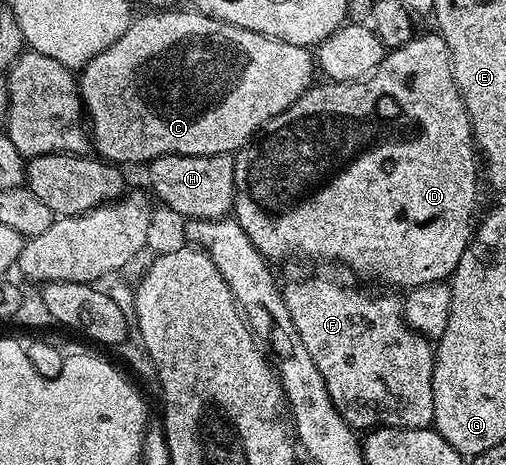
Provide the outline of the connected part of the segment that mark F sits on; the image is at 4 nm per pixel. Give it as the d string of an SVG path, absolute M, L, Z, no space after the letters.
M316 271L313 275L304 275L297 283L284 283L282 290L284 292L284 300L286 301L286 309L290 309L290 317L294 317L294 325L298 329L298 334L302 336L302 342L306 345L306 349L310 352L310 357L314 360L314 365L318 365L318 373L322 373L322 381L326 381L326 393L330 393L330 401L334 401L334 405L338 409L338 413L345 421L350 424L353 429L375 429L377 427L413 427L414 429L422 429L423 427L432 427L434 424L434 389L432 388L432 378L434 377L434 365L436 364L436 356L434 347L429 340L423 335L419 335L414 329L410 329L410 325L404 319L404 304L399 294L388 293L392 295L371 295L368 291L363 291L360 287L355 287L352 283L340 283L340 279L332 271Z

